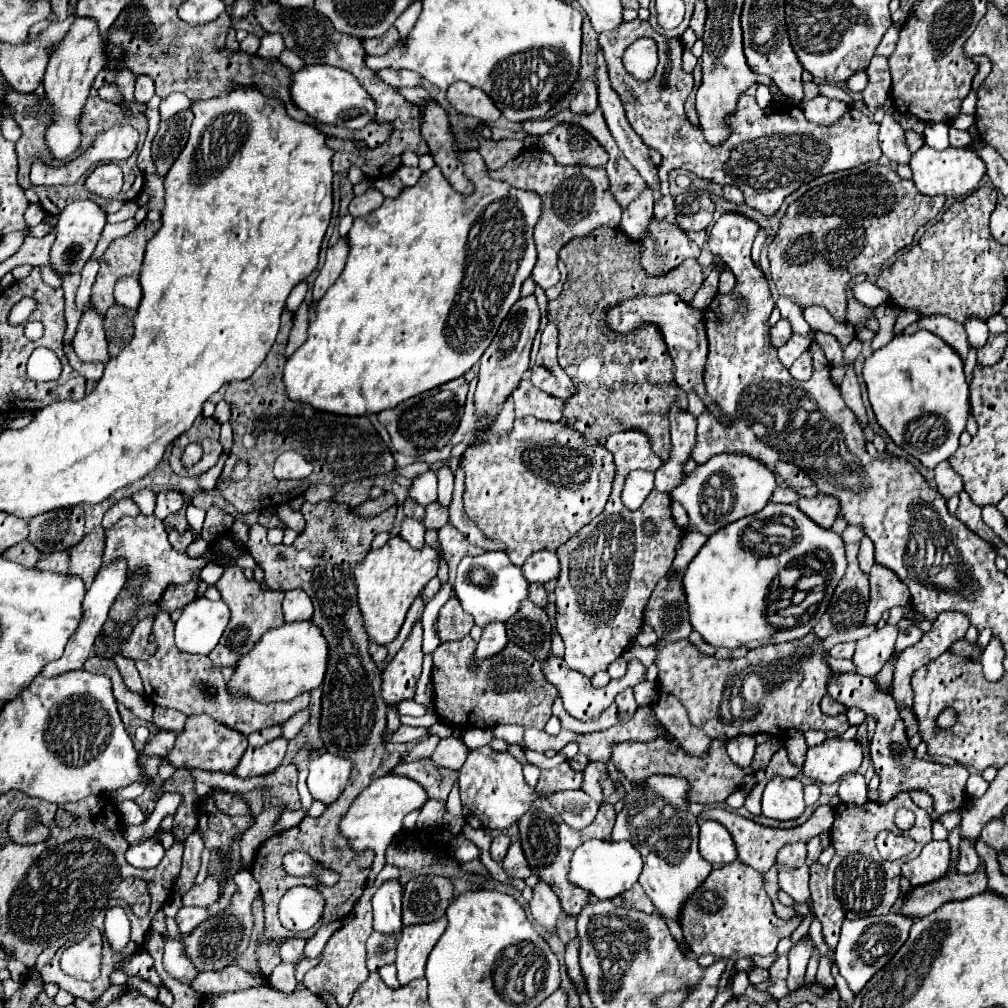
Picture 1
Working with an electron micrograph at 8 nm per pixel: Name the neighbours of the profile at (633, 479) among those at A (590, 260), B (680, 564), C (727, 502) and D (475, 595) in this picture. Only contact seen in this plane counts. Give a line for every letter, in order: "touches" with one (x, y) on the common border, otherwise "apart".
A: touches (654, 481)
B: apart
C: apart
D: apart

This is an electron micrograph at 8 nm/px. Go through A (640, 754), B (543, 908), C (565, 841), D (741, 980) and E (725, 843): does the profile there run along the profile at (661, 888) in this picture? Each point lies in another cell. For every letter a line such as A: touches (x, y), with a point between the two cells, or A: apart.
A: touches (668, 775)
B: apart
C: touches (613, 825)
D: apart
E: touches (698, 848)

